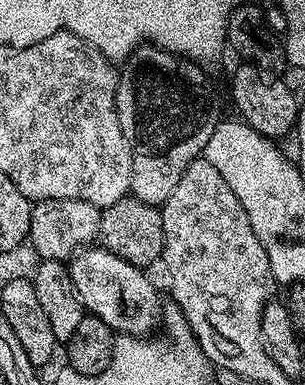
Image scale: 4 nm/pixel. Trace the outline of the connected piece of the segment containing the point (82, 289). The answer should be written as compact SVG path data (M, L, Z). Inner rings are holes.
M90 246L70 259L68 272L84 309L104 320L117 334L146 337L158 324L160 327L163 307L159 294L146 275L148 273L140 267L129 264L103 247Z

